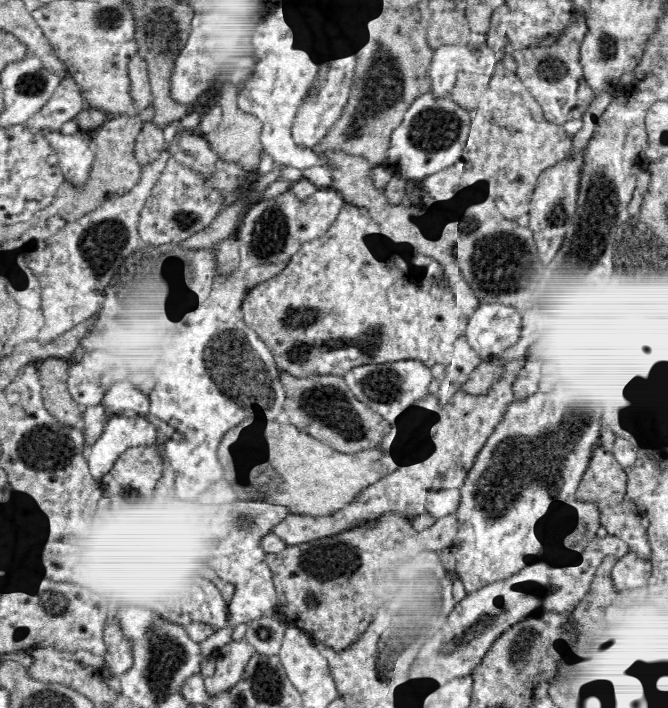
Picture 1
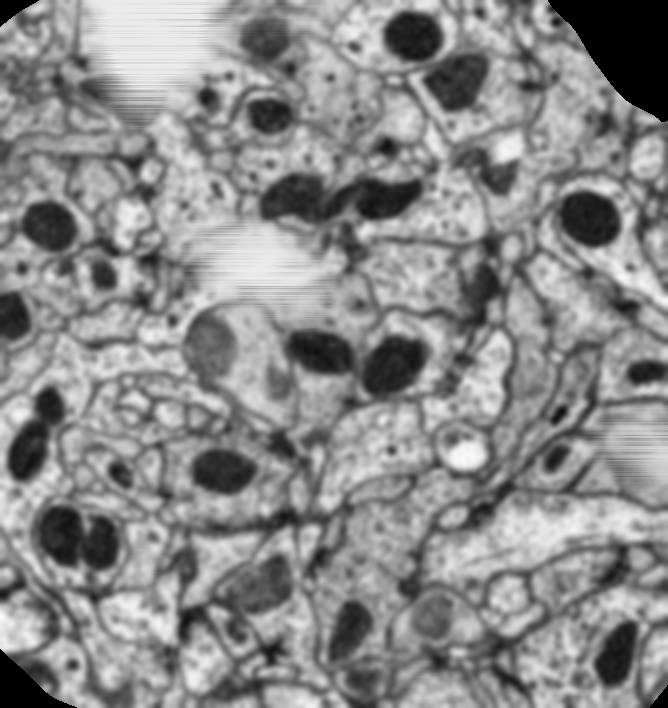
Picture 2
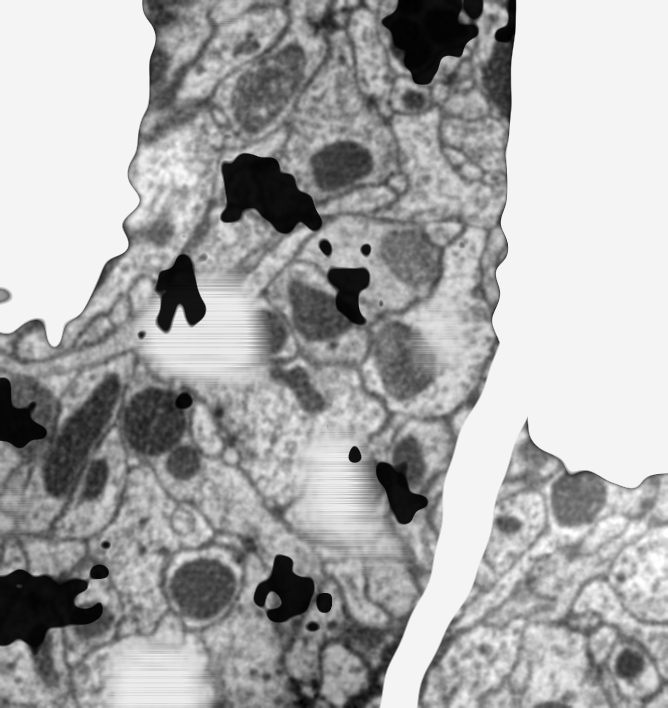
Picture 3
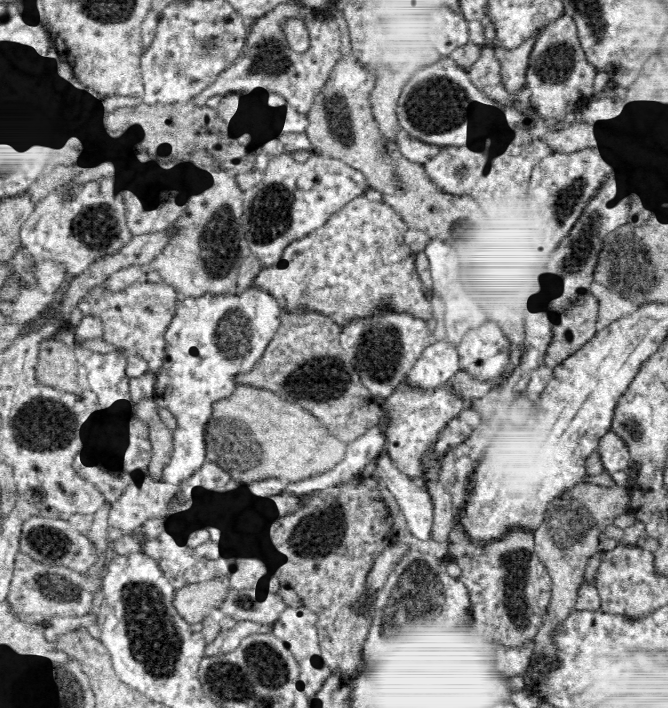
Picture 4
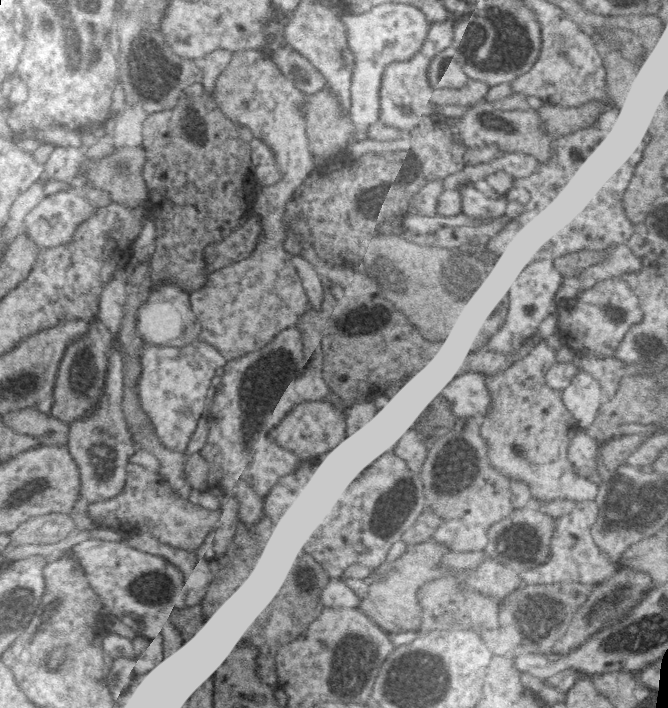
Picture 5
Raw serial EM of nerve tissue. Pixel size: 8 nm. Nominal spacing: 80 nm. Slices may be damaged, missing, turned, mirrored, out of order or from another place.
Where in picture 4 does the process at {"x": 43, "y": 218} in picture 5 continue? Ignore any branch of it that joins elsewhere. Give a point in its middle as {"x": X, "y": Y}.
{"x": 615, "y": 453}

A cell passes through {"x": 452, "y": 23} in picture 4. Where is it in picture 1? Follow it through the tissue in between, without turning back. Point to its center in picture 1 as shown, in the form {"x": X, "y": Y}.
{"x": 449, "y": 60}

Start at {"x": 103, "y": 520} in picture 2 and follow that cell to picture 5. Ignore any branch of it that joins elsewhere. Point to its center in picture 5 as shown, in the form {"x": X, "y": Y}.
{"x": 499, "y": 38}

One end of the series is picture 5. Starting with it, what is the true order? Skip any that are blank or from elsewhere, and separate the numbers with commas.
5, 2, 4, 3, 1

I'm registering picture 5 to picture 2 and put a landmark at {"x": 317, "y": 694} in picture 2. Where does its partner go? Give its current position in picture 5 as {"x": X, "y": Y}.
{"x": 189, "y": 40}

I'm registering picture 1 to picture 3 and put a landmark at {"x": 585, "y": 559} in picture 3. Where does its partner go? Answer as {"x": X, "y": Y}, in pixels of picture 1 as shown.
{"x": 84, "y": 181}

